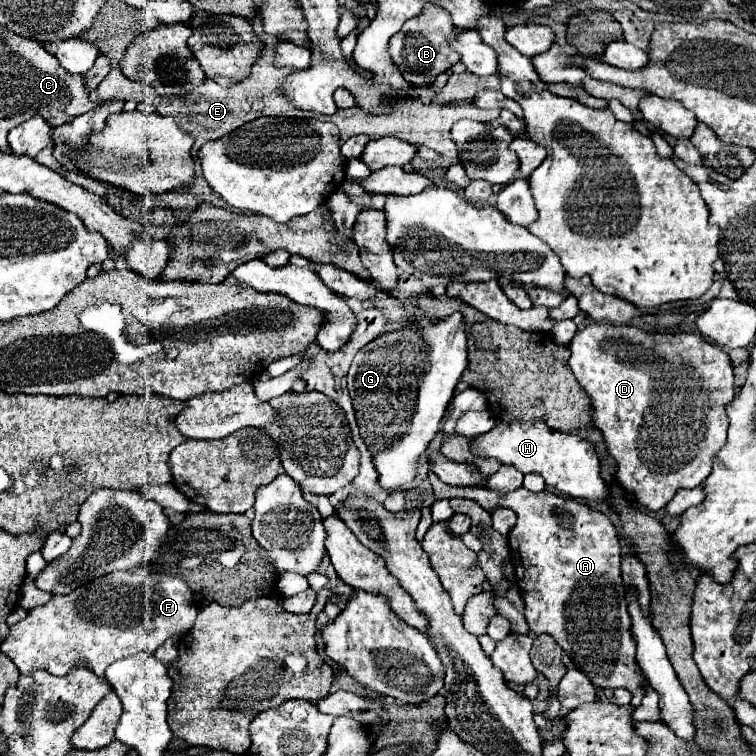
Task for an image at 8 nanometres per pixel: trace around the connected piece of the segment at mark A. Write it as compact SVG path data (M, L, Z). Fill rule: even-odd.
M525 487L523 489L517 489L515 493L509 493L509 497L489 497L489 505L487 505L487 511L491 511L495 505L505 505L509 509L513 509L517 513L517 523L513 527L513 531L509 533L509 549L511 549L511 563L515 565L515 583L519 587L519 593L525 601L525 619L531 627L531 631L535 635L551 635L559 647L573 659L575 667L585 673L591 683L595 687L611 687L611 689L617 689L617 687L623 687L623 689L629 689L633 693L633 701L631 705L637 707L643 699L643 689L641 689L641 675L639 675L639 665L637 665L637 659L635 659L635 641L633 641L633 635L631 635L631 617L627 613L627 601L625 601L625 587L621 583L621 539L619 539L619 533L615 529L615 525L609 521L607 515L603 515L601 511L595 511L591 507L587 507L585 503L579 503L575 499L565 499L565 497L559 497L559 495L553 495L551 491L541 491L541 493L531 493L527 491Z

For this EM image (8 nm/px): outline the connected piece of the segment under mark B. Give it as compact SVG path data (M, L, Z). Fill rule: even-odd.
M427 5L423 15L415 17L413 23L405 23L403 29L389 41L391 61L399 67L405 81L415 87L429 87L437 75L449 71L455 63L459 63L459 53L455 53L449 43L451 35L455 35L455 25L449 13L441 7Z

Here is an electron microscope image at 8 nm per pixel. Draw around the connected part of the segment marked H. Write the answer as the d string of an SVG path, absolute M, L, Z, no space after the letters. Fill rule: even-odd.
M513 421L511 425L497 423L489 433L471 439L471 453L477 457L495 457L499 463L511 465L525 475L537 473L545 479L545 485L575 499L607 503L611 497L607 483L599 477L595 449L591 449L581 437L547 429L543 421Z

